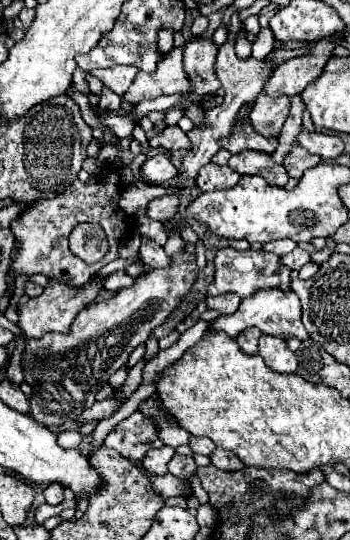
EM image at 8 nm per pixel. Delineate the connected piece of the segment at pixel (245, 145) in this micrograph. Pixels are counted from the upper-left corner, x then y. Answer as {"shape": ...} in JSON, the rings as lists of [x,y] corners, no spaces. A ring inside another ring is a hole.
{"shape":[[[250,121],[244,123],[244,127],[240,127],[236,123],[236,127],[232,129],[232,133],[226,137],[226,139],[220,139],[222,147],[230,153],[238,153],[238,151],[244,151],[244,149],[256,149],[256,151],[266,151],[266,153],[274,153],[276,145],[278,145],[278,139],[276,137],[262,137],[260,133],[256,133],[250,125]]]}

